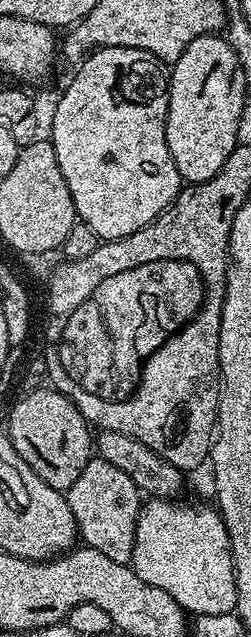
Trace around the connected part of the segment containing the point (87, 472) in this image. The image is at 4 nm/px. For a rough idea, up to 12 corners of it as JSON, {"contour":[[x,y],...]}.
{"contour":[[95,456],[65,493],[82,545],[130,563],[141,491]]}

